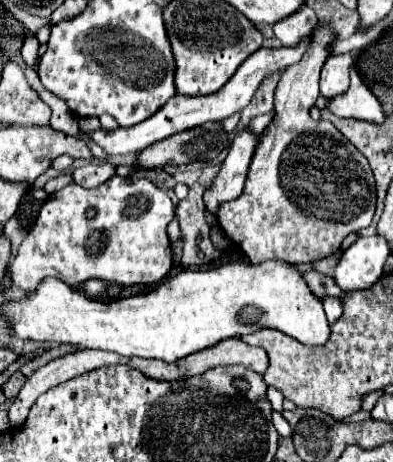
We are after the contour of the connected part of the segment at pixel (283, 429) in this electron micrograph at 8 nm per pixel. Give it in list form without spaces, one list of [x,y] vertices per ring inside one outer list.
[[[273,411],[273,425],[275,425],[275,429],[277,429],[277,433],[281,435],[281,437],[291,437],[291,427],[289,427],[289,423],[283,419],[283,415],[281,413],[277,413],[277,411]]]

